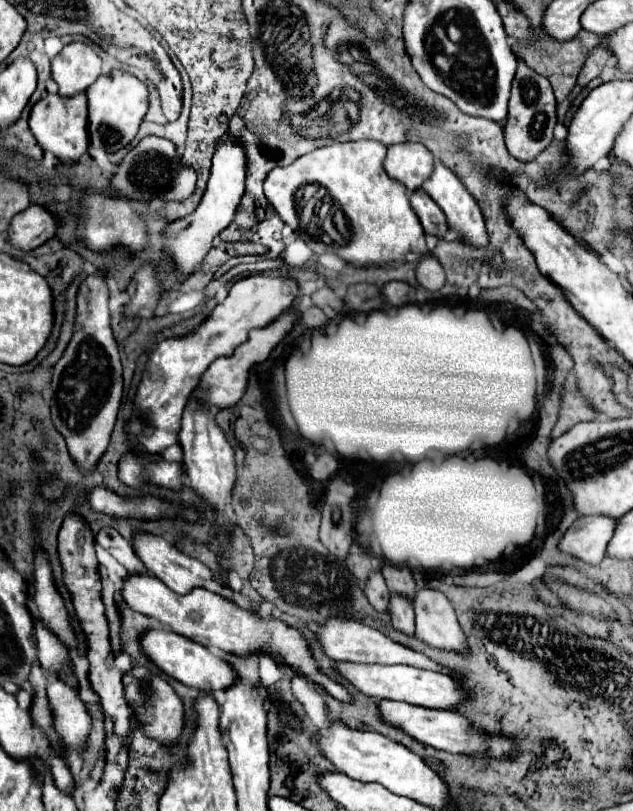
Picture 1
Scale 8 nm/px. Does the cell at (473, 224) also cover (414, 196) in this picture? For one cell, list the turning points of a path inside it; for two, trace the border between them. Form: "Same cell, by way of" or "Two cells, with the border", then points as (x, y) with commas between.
Two cells, with the border (422, 188), (431, 196), (431, 199), (434, 199), (437, 202), (437, 205), (439, 205), (439, 207), (443, 210), (443, 213), (445, 213), (449, 231)

